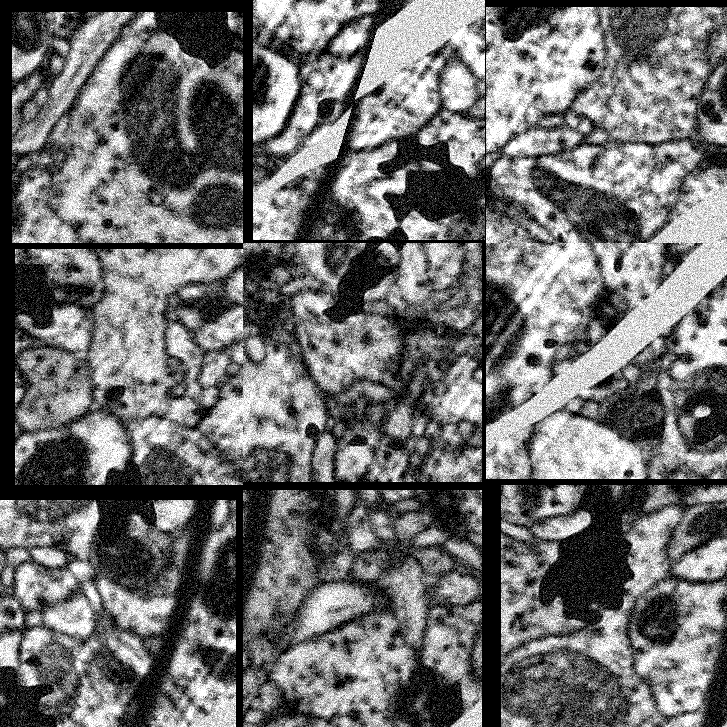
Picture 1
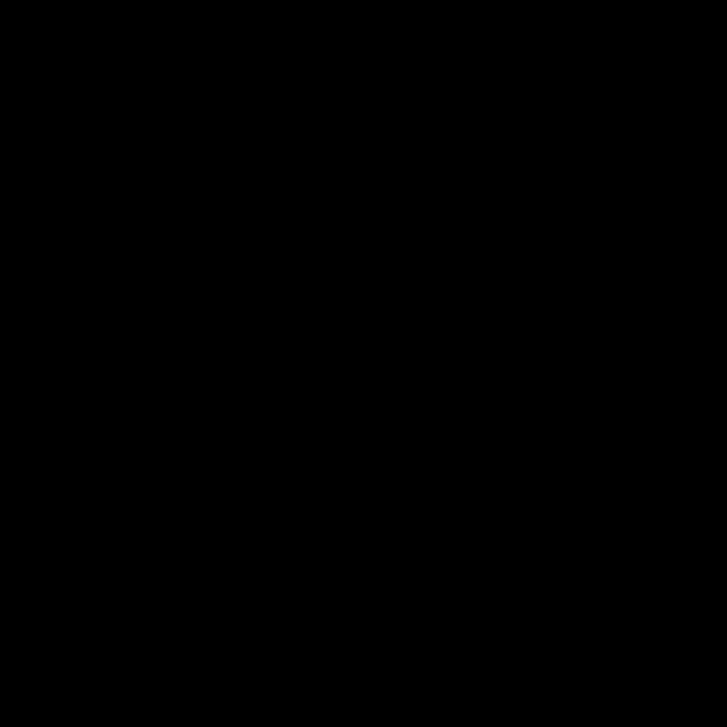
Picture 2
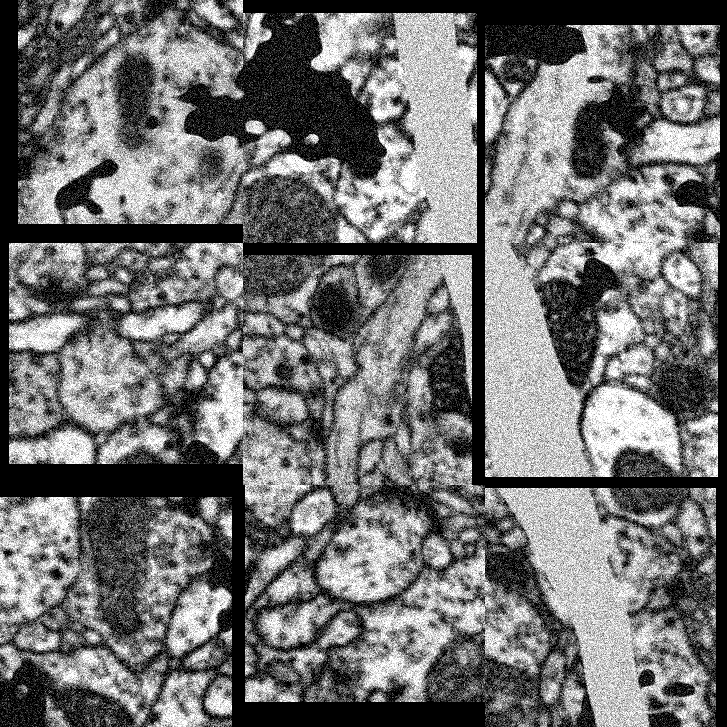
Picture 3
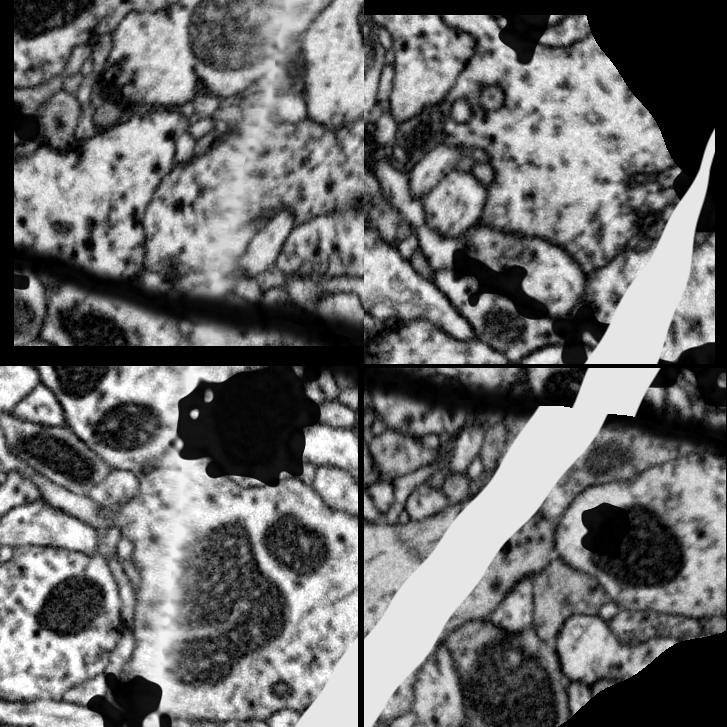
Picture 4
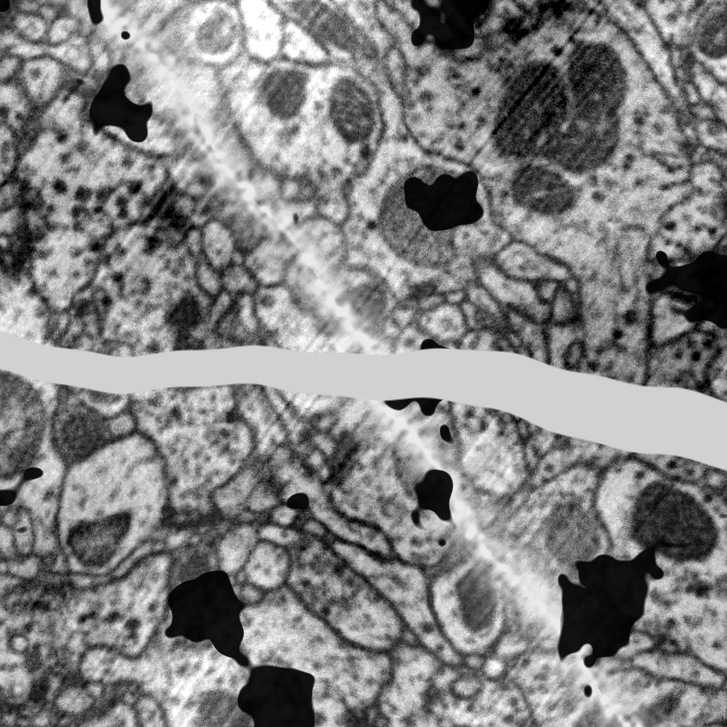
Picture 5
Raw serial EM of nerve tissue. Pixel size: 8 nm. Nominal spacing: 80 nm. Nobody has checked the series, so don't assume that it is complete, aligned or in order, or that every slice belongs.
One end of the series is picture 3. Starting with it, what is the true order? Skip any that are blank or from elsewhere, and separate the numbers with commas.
3, 1, 5, 4

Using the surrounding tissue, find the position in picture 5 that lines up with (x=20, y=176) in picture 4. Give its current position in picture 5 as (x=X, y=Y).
(x=19, y=141)

